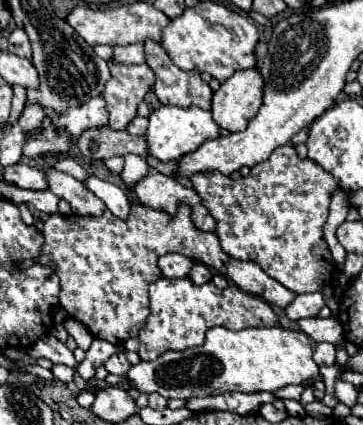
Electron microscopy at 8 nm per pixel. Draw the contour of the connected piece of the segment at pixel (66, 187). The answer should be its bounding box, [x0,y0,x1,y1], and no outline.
[43,169,105,215]

